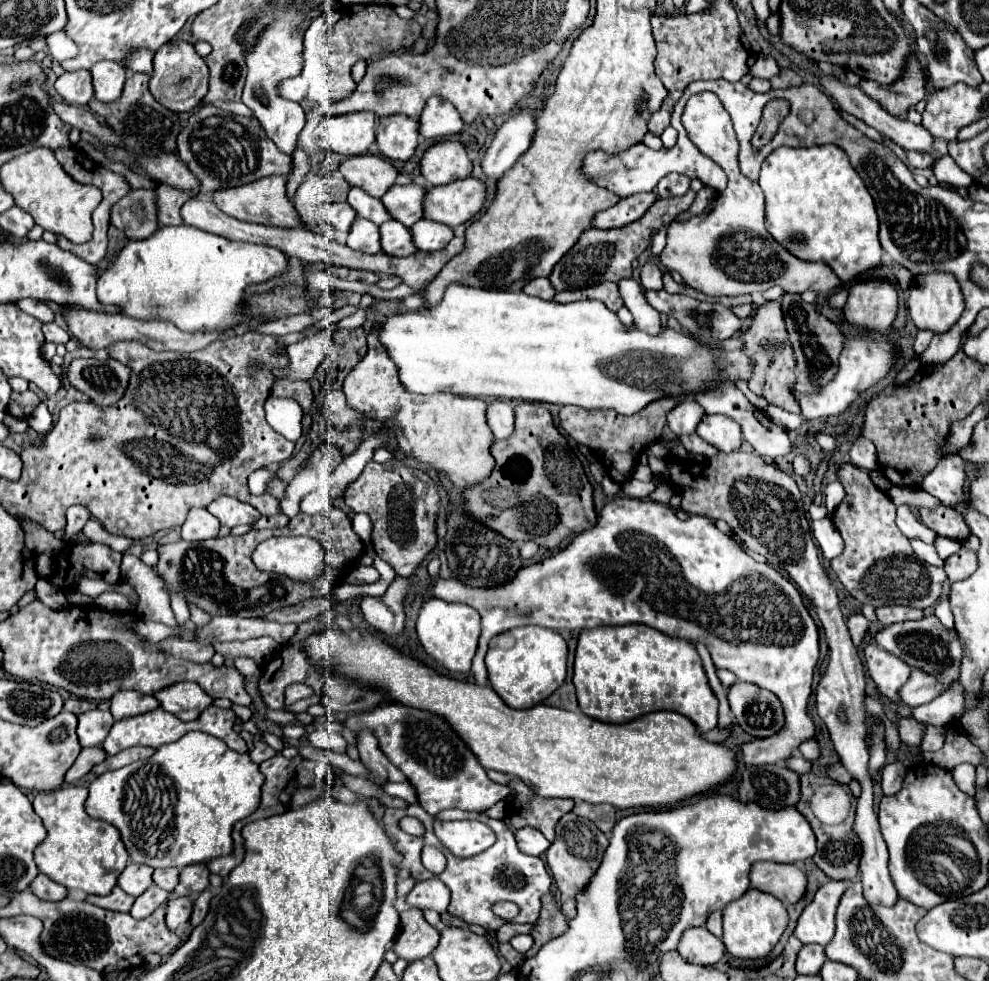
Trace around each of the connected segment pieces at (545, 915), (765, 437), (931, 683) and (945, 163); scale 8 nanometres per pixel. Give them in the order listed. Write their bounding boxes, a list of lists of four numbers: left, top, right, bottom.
[[525,894,567,958],[695,386,791,460],[899,668,943,708],[933,156,973,188]]

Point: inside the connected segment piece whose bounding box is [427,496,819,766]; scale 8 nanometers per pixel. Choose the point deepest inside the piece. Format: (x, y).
(640, 564)

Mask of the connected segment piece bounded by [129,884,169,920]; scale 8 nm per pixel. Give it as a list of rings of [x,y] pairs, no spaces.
[[[151,886],[149,890],[145,890],[145,894],[141,894],[137,900],[135,900],[135,904],[133,904],[133,908],[131,908],[131,916],[133,918],[137,918],[137,920],[141,920],[141,918],[147,918],[147,916],[151,916],[165,900],[169,898],[169,892],[167,890],[161,890],[159,886]]]

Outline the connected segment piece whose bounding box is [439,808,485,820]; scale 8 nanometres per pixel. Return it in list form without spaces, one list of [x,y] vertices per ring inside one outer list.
[[[453,808],[453,810],[445,810],[441,816],[439,816],[441,820],[461,820],[461,818],[481,818],[481,820],[485,820],[485,814],[473,814],[473,812],[461,812],[461,810],[457,810],[457,808]]]

